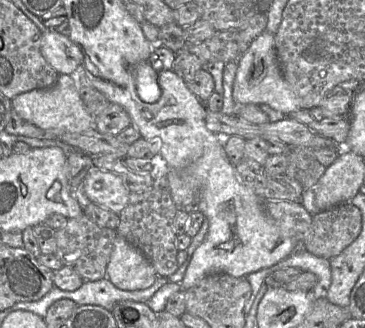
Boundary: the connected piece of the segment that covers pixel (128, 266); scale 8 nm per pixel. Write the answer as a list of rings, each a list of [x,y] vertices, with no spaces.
[[[118,235],[107,265],[106,278],[126,291],[150,287],[158,275],[143,253]]]

